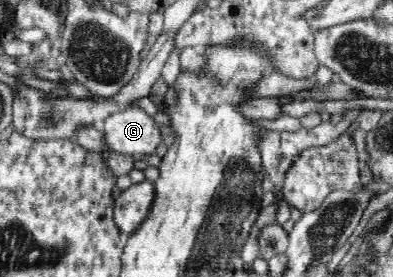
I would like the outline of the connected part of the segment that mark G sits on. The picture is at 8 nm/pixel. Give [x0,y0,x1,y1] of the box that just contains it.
[100,107,166,154]

